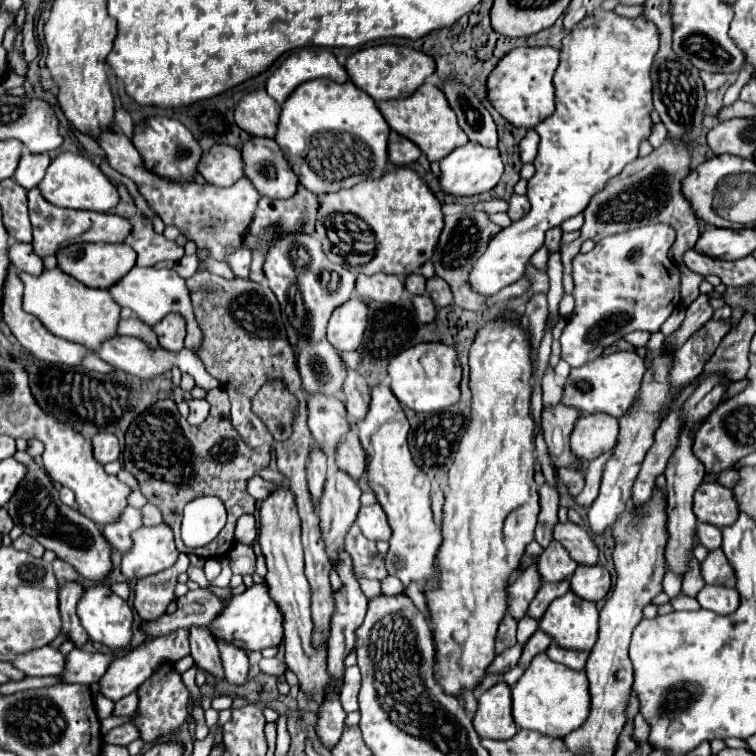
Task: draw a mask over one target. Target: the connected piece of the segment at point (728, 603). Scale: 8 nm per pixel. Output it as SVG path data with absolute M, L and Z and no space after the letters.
M706 584L696 600L700 602L702 608L712 610L716 614L732 614L738 608L740 596L736 588L726 588L726 586L714 586L714 584Z

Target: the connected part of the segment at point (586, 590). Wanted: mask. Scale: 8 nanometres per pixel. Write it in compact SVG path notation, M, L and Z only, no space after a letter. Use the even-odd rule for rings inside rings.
M602 564L578 566L570 578L572 592L590 602L604 600L606 594L610 592L610 584L612 584L610 572ZM594 596L598 596L598 598L594 598Z

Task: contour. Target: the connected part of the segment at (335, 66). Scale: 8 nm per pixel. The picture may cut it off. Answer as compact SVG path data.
M305 47L290 54L282 66L268 78L266 90L276 102L284 102L300 84L316 78L348 82L348 72L338 64L336 56L322 48Z

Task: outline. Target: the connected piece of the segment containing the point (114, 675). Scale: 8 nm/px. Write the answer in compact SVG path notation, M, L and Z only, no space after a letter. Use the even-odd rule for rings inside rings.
M176 630L176 634L168 634L164 638L156 638L150 642L142 642L140 646L136 646L134 650L128 650L126 654L118 656L112 666L106 670L106 674L100 678L100 692L110 698L112 702L118 702L120 698L128 696L130 692L134 692L144 680L148 680L152 676L152 672L156 668L160 668L160 664L164 662L176 662L180 658L184 658L186 654L190 654L190 646L188 646L188 634L186 630Z

